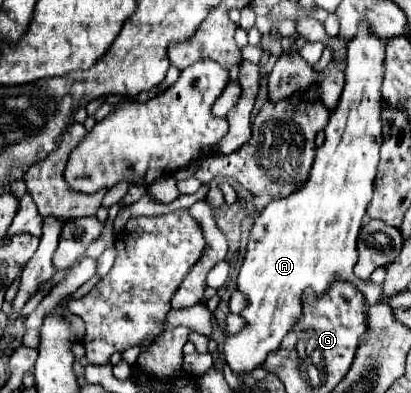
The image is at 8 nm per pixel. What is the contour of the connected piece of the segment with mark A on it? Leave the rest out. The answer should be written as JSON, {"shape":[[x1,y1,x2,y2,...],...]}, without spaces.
{"shape":[[364,19,358,23,356,37,348,41,346,47,346,85,324,127,326,139,316,149,308,179,292,195,268,203,250,231,246,257,238,275,238,291,248,297,248,307,242,311,248,325,224,343,226,363,238,375,256,369,266,355,282,343,284,335,302,313,300,295,306,289,322,293,334,279,344,279,362,291,368,305,376,305,384,297,382,285,356,279,352,267,356,263,356,237,372,199,380,163,380,89,384,79,386,39,374,35,370,21]]}

